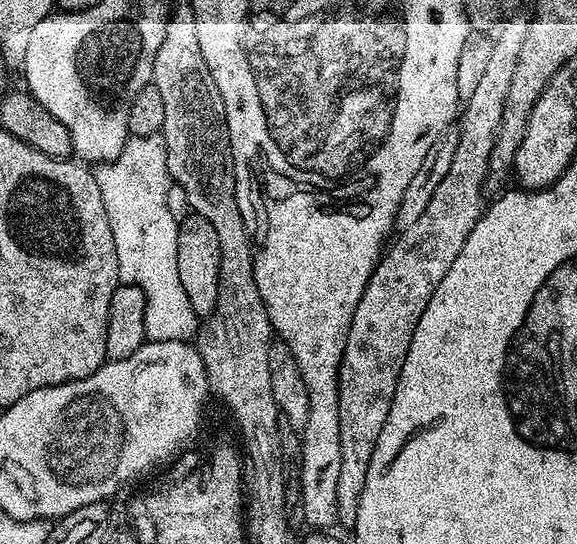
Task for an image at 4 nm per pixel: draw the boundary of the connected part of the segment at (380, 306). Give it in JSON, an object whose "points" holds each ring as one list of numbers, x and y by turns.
{"points":[[510,16,496,30,492,38,491,60,487,62,485,73,475,86,471,99,464,102,460,110,451,171,447,171,447,175,443,175,443,183,435,187,435,195,431,203,427,203,427,211,423,211,411,227,400,230,401,238,384,250,381,260,373,268,369,286,355,307,337,376,339,487,335,491,335,499,337,520,342,526,352,527,357,522,363,483,367,483,367,467,371,467,371,455,375,455,379,431,383,431,383,423,387,423,387,411,391,411,391,399,411,347,411,335,415,335,415,327,423,311,427,311,427,303,431,303,435,287,443,283,443,275,447,275,451,263,455,263,455,255,463,251,467,235,471,235,483,212,481,188,489,173,489,156,501,126,507,91,511,91,511,75,515,75,519,51,529,30,529,21,519,16]]}

